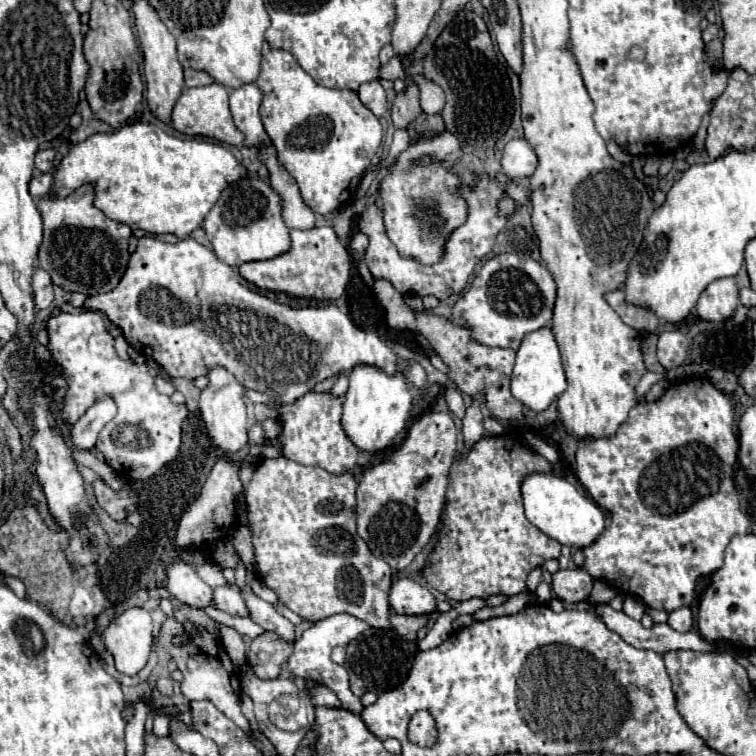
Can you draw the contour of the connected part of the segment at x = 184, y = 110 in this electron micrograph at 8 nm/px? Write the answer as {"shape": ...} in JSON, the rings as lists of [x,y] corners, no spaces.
{"shape":[[[213,82],[209,86],[199,86],[199,88],[183,88],[179,100],[175,102],[173,114],[171,114],[171,126],[187,136],[215,138],[219,142],[227,142],[233,146],[243,144],[243,136],[231,118],[227,88],[223,84],[217,84],[217,82]]]}

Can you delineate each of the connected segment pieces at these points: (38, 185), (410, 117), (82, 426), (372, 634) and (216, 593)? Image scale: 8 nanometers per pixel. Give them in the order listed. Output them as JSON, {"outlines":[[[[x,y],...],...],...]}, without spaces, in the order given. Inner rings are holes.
{"outlines":[[[[47,172],[47,174],[35,174],[31,184],[29,184],[29,192],[35,200],[39,200],[41,196],[47,196],[53,188],[53,174]]],[[[411,84],[405,94],[397,94],[391,106],[391,118],[395,128],[407,128],[415,118],[419,118],[419,88]]],[[[103,398],[101,402],[97,402],[95,406],[91,406],[79,422],[73,424],[71,428],[71,442],[77,450],[91,450],[95,446],[97,434],[101,432],[101,428],[113,420],[117,412],[117,406],[113,404],[111,398]]],[[[369,628],[355,640],[347,644],[347,658],[345,658],[345,670],[349,674],[349,686],[355,696],[363,696],[365,692],[387,692],[389,688],[395,688],[405,680],[409,674],[411,662],[417,654],[417,642],[407,642],[397,636],[391,628],[381,630],[381,628]]],[[[227,586],[215,588],[213,590],[213,600],[215,600],[217,610],[223,610],[223,612],[227,612],[231,616],[249,616],[249,610],[247,610],[241,594],[227,588]]]]}

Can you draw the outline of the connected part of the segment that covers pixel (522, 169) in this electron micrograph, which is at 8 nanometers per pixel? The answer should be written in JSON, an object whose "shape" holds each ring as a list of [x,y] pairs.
{"shape":[[[511,140],[505,150],[503,150],[503,158],[501,158],[501,172],[511,178],[511,180],[519,180],[519,178],[529,178],[537,168],[537,154],[533,152],[533,148],[527,144],[527,140]]]}

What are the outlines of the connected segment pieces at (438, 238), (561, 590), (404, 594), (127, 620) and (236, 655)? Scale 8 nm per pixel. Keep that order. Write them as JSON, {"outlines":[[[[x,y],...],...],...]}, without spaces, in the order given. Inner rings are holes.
{"outlines":[[[[451,132],[421,138],[409,144],[409,148],[395,158],[393,170],[381,180],[375,204],[383,210],[387,236],[403,258],[415,258],[425,266],[439,262],[451,232],[465,224],[467,202],[459,194],[461,178],[453,174],[453,166],[461,154],[461,142]],[[421,156],[429,156],[431,164],[415,164]]],[[[559,570],[553,574],[553,592],[567,604],[577,604],[589,598],[593,588],[593,578],[581,570]]],[[[401,578],[389,592],[389,604],[397,614],[423,616],[437,610],[435,596],[411,578]]],[[[129,608],[103,632],[107,650],[115,658],[115,666],[121,674],[135,676],[149,660],[153,644],[153,622],[145,608]]],[[[219,624],[219,632],[221,632],[221,642],[223,642],[225,650],[229,652],[231,660],[235,664],[245,662],[245,644],[243,644],[241,634],[229,626],[223,626],[223,624]]]]}

